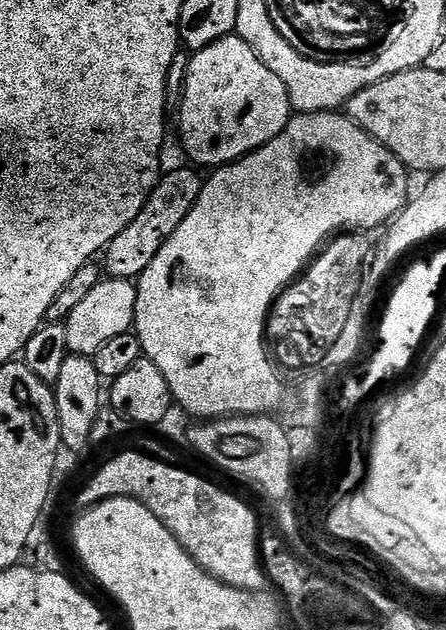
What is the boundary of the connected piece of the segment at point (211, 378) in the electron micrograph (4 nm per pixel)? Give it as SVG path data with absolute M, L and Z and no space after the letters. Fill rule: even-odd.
M332 111L330 113L301 113L292 116L285 128L269 143L256 147L252 153L239 158L238 161L218 166L212 173L215 174L204 180L203 190L193 211L189 211L189 215L183 220L183 225L177 227L173 235L169 235L165 248L161 250L158 257L153 259L149 267L145 267L141 283L136 284L135 290L139 298L133 331L143 342L143 356L148 357L157 366L161 375L165 375L165 383L169 383L169 391L174 404L178 408L180 405L185 412L192 413L195 416L193 418L212 419L243 414L270 414L275 411L271 409L277 408L283 401L283 381L279 378L278 371L271 366L272 358L265 344L267 319L275 298L302 274L320 252L324 242L332 235L340 231L375 229L379 224L382 226L395 218L409 200L409 192L407 193L409 170L380 141L373 140L350 117L342 112Z

